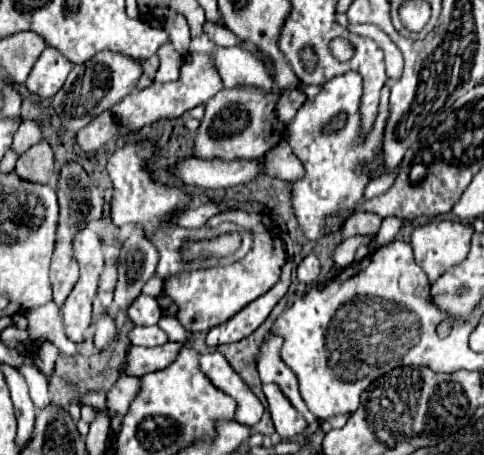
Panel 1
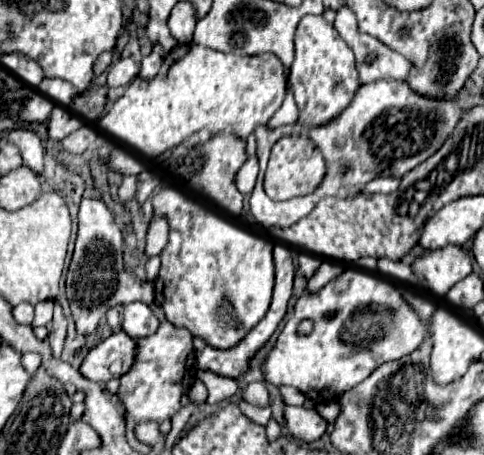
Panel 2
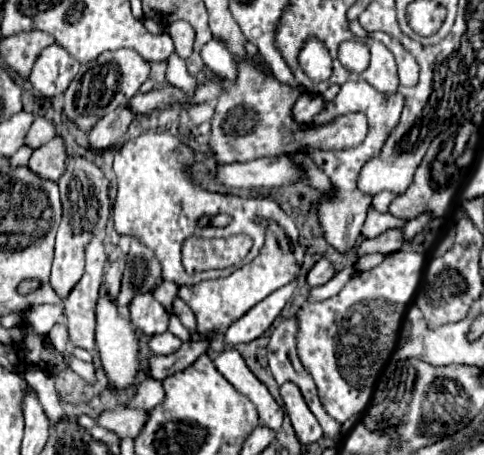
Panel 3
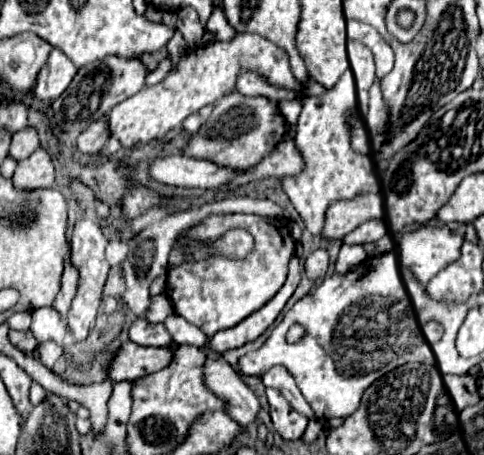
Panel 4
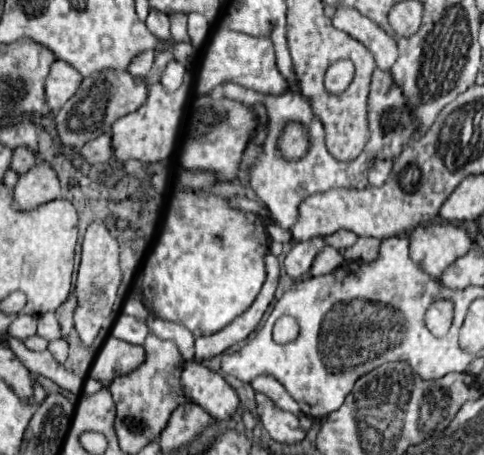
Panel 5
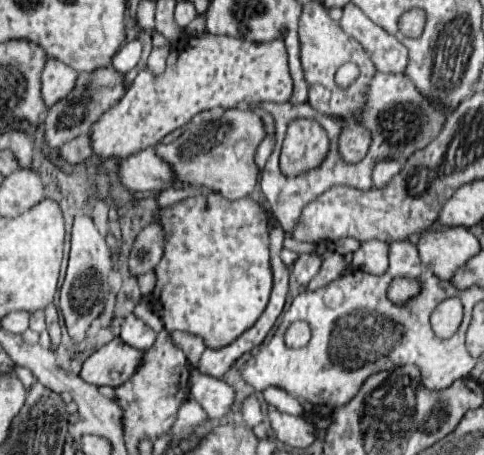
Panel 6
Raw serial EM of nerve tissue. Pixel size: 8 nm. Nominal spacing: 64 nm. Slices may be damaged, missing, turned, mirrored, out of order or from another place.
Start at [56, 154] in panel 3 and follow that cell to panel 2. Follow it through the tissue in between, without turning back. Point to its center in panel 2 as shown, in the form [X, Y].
[21, 188]

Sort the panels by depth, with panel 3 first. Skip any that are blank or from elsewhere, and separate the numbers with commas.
3, 1, 4, 5, 6, 2

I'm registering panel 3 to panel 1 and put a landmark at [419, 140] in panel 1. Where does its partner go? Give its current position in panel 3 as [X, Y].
[436, 148]

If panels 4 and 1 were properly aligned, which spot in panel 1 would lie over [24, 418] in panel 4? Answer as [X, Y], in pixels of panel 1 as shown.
[23, 418]

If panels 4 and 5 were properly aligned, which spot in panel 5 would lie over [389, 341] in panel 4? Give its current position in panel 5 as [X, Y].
[373, 340]

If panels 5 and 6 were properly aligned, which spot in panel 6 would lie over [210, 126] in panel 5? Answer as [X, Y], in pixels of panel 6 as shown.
[229, 134]

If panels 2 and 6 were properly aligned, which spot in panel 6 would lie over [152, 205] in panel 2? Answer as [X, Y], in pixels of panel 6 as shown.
[141, 223]

